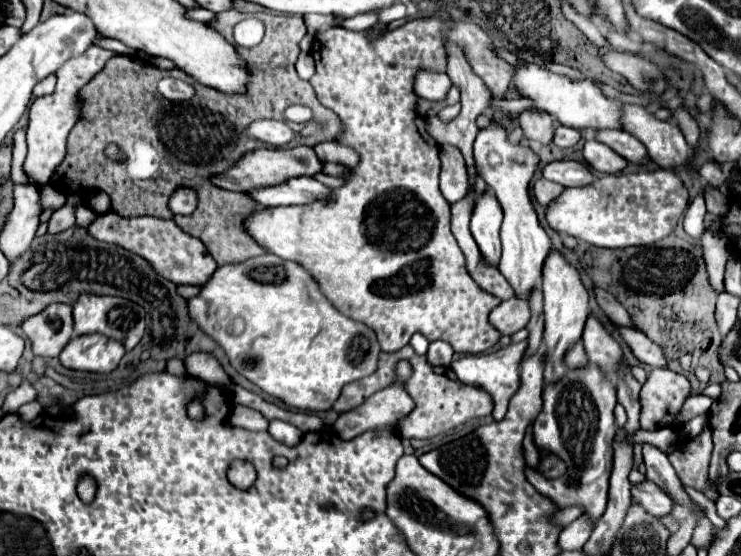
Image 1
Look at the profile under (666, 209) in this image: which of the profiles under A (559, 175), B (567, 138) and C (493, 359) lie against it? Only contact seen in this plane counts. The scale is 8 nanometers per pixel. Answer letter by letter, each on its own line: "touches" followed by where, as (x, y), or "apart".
A: touches (581, 185)
B: apart
C: apart

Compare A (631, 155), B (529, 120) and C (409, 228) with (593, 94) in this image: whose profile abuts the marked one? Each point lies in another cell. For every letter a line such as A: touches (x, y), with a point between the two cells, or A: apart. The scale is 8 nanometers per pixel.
A: touches (605, 128)
B: touches (546, 112)
C: touches (513, 76)

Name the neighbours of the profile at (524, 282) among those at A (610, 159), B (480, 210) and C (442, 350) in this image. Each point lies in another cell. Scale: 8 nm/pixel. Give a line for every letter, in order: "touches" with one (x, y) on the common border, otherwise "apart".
A: apart
B: touches (500, 226)
C: apart

